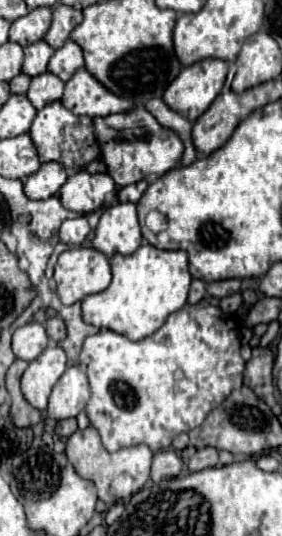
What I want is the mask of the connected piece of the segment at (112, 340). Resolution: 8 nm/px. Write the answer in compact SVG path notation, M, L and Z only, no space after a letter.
M208 303L184 305L166 319L160 331L142 341L130 341L116 331L102 329L96 335L86 337L80 353L80 367L88 375L92 391L86 405L86 415L90 425L100 433L102 445L108 453L140 443L148 445L152 451L170 449L176 435L198 427L236 385L242 385L244 365L246 363L240 357L240 335L236 321L224 315L220 307Z

